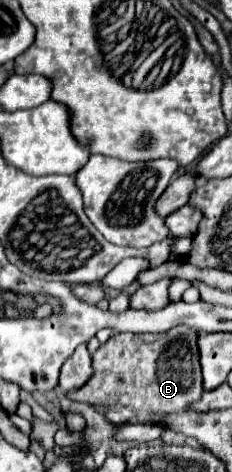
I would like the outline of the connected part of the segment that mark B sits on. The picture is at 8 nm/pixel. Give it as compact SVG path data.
M184 325L166 333L114 333L92 355L92 379L80 391L70 391L68 397L94 407L118 403L144 415L186 411L188 405L198 401L204 393L196 341L198 331Z

